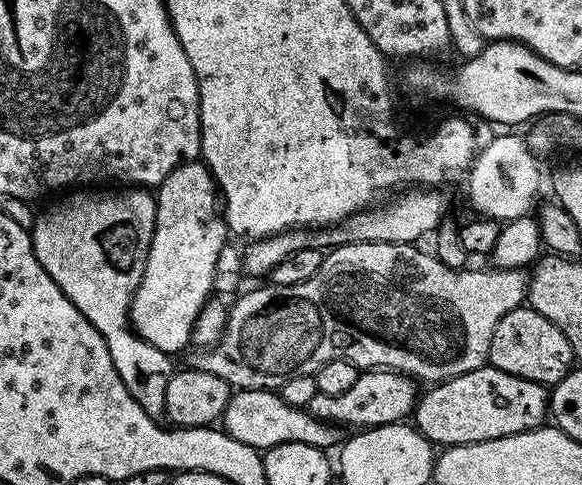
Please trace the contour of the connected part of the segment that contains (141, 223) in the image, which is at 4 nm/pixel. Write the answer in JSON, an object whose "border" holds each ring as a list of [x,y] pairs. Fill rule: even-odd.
{"border":[[[146,188],[115,190],[118,190],[115,194],[74,194],[64,199],[62,206],[52,207],[47,214],[39,213],[32,225],[34,251],[48,276],[56,280],[64,296],[68,296],[68,300],[72,300],[72,304],[84,312],[84,316],[108,344],[112,364],[116,364],[116,372],[120,372],[124,388],[128,388],[132,398],[148,413],[149,418],[158,422],[165,417],[166,412],[166,379],[174,373],[176,366],[170,363],[173,362],[171,355],[145,342],[139,334],[134,333],[130,325],[130,305],[134,293],[140,288],[144,268],[148,264],[158,204],[155,195]]]}

